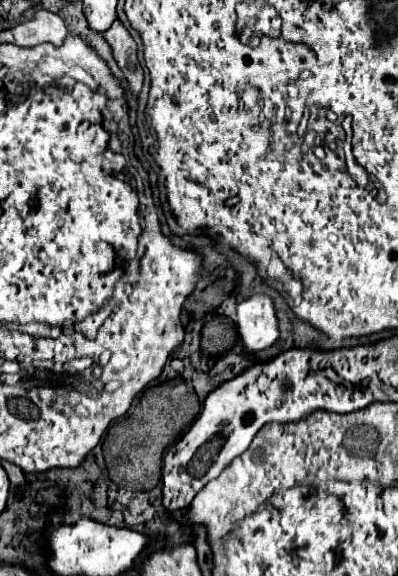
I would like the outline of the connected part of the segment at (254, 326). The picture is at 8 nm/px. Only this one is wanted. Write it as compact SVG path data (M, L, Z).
M255 293L237 305L237 327L245 349L261 351L279 339L275 303L265 293Z

